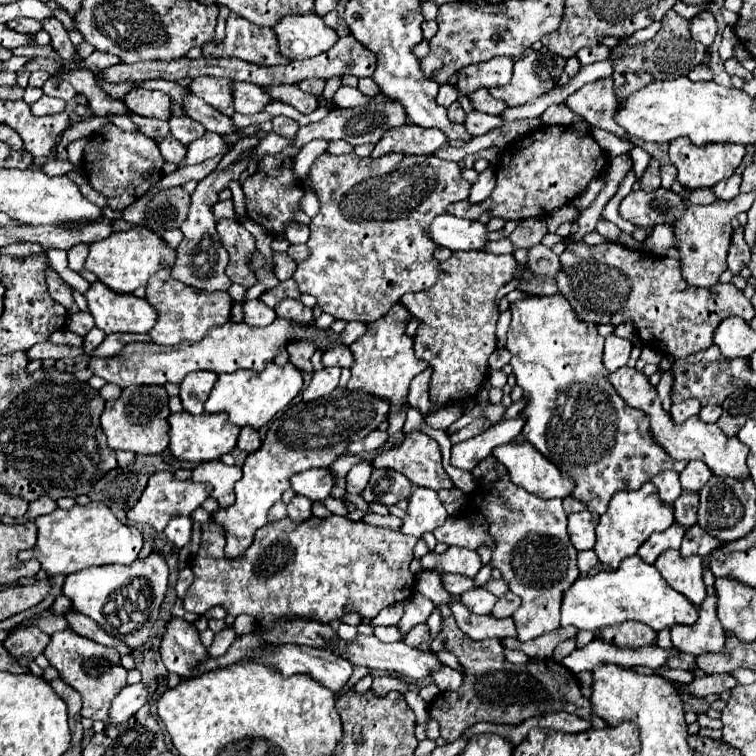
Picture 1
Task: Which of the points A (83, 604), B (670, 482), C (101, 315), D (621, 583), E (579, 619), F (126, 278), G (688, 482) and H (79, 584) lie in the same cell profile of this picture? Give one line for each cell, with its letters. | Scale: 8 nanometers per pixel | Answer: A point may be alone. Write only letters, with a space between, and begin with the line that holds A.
A H
B
C
D E
F
G

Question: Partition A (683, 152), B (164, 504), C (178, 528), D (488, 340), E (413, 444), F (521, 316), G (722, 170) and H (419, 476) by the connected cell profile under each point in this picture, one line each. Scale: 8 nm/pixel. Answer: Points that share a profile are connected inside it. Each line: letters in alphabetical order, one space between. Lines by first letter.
A G
B
C
D
E H
F

